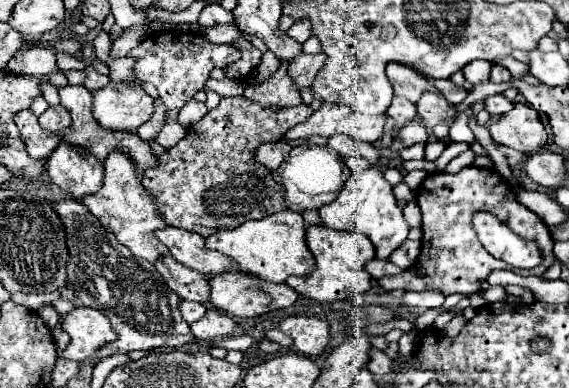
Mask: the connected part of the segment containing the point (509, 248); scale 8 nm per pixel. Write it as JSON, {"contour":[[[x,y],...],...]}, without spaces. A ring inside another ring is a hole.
{"contour":[[[475,212],[473,230],[491,256],[505,260],[515,268],[531,270],[543,262],[541,250],[535,242],[517,236],[491,212]]]}

